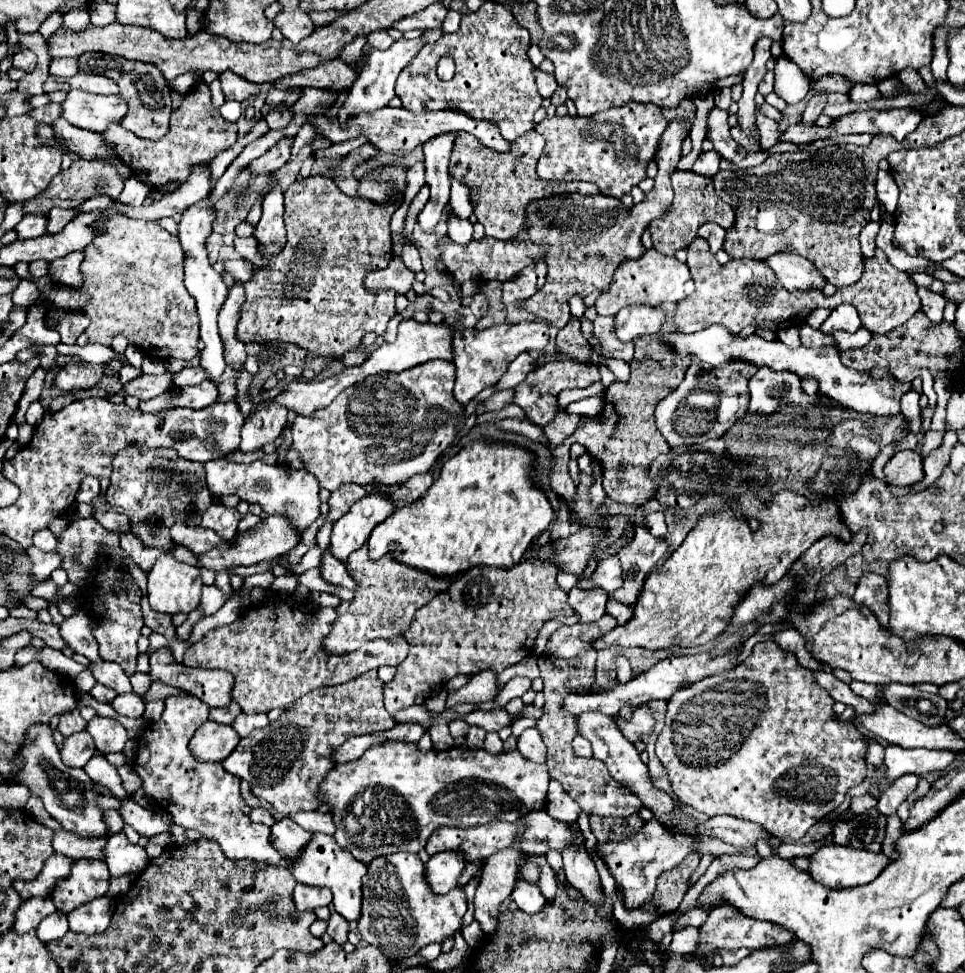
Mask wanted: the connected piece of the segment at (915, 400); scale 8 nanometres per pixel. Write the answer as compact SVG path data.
M915 391L909 392L909 394L905 394L903 398L901 398L903 402L901 402L901 406L903 406L903 414L905 414L905 418L909 418L910 429L911 432L916 434L918 437L917 446L915 447L915 451L919 452L920 445L922 444L924 433L921 432L921 419L920 419L920 407L919 400L920 395Z

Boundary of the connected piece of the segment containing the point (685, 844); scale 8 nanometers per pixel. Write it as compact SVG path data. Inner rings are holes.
M651 818L651 820L643 822L643 826L637 830L635 836L619 840L619 842L597 844L595 852L603 860L603 864L611 872L611 876L615 878L615 886L623 896L623 906L627 910L633 910L633 908L643 908L647 904L647 900L651 900L651 896L655 892L657 876L665 870L675 868L685 856L691 854L691 850L695 846L697 844L689 836L673 834L667 828L663 828L657 820Z

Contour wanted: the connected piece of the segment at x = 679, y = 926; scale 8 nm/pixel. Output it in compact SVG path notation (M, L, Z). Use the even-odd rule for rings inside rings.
M691 908L679 914L679 918L673 924L673 930L683 930L687 926L701 926L707 920L707 912L699 910L699 908Z

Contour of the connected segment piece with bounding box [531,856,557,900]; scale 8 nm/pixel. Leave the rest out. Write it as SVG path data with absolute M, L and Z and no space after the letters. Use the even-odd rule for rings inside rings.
M533 856L531 860L535 860L541 866L541 878L539 878L539 890L547 896L547 900L557 898L557 882L555 882L555 874L551 870L551 866L547 864L545 856Z

